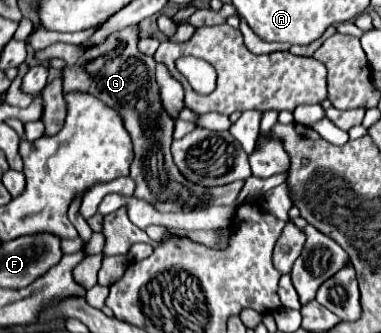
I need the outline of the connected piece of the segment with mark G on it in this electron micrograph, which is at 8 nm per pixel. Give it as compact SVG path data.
M127 27L123 31L113 33L103 45L93 49L79 49L77 45L55 43L47 49L35 53L39 63L49 63L49 59L59 57L67 63L63 69L63 93L89 93L103 101L107 107L115 109L121 119L123 127L127 129L133 141L133 163L131 163L131 177L137 181L139 199L149 201L155 205L157 211L191 211L195 207L205 205L233 205L245 181L233 181L221 187L203 187L187 181L171 157L171 143L173 143L173 119L163 109L159 97L159 85L155 81L155 61L153 57L141 57L137 49L137 27Z

